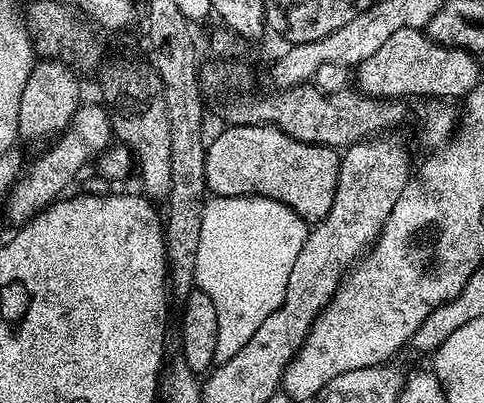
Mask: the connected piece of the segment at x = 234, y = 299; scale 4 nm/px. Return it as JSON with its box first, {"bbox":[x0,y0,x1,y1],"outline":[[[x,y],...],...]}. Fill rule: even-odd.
{"bbox":[195,197,308,363],"outline":[[[212,197],[203,207],[195,284],[217,308],[216,363],[229,360],[285,300],[293,260],[307,239],[308,223],[272,198]]]}

